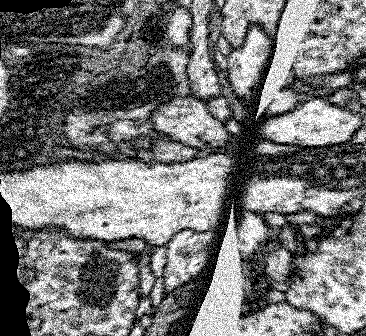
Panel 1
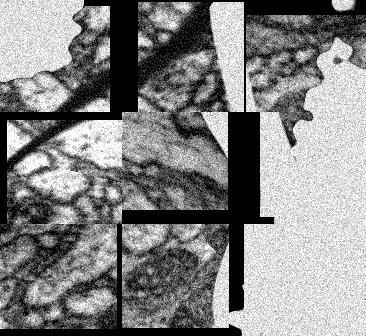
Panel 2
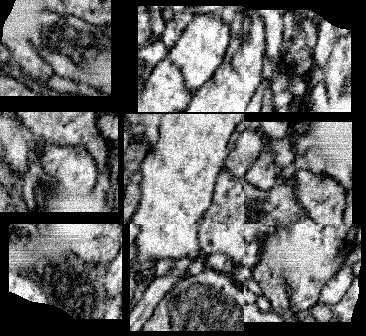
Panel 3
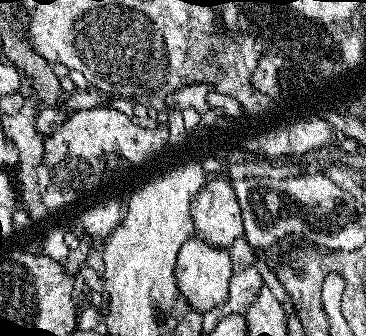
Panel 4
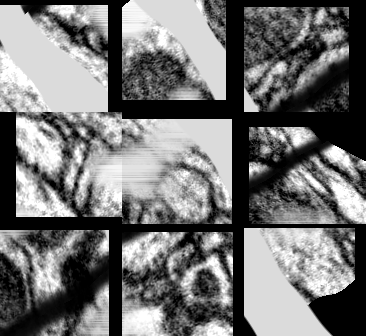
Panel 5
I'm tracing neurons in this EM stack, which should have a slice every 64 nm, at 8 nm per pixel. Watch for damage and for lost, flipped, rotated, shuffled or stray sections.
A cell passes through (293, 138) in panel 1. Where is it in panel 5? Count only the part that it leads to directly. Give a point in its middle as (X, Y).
(186, 193)

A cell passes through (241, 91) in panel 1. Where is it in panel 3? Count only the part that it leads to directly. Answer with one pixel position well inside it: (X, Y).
(81, 52)

